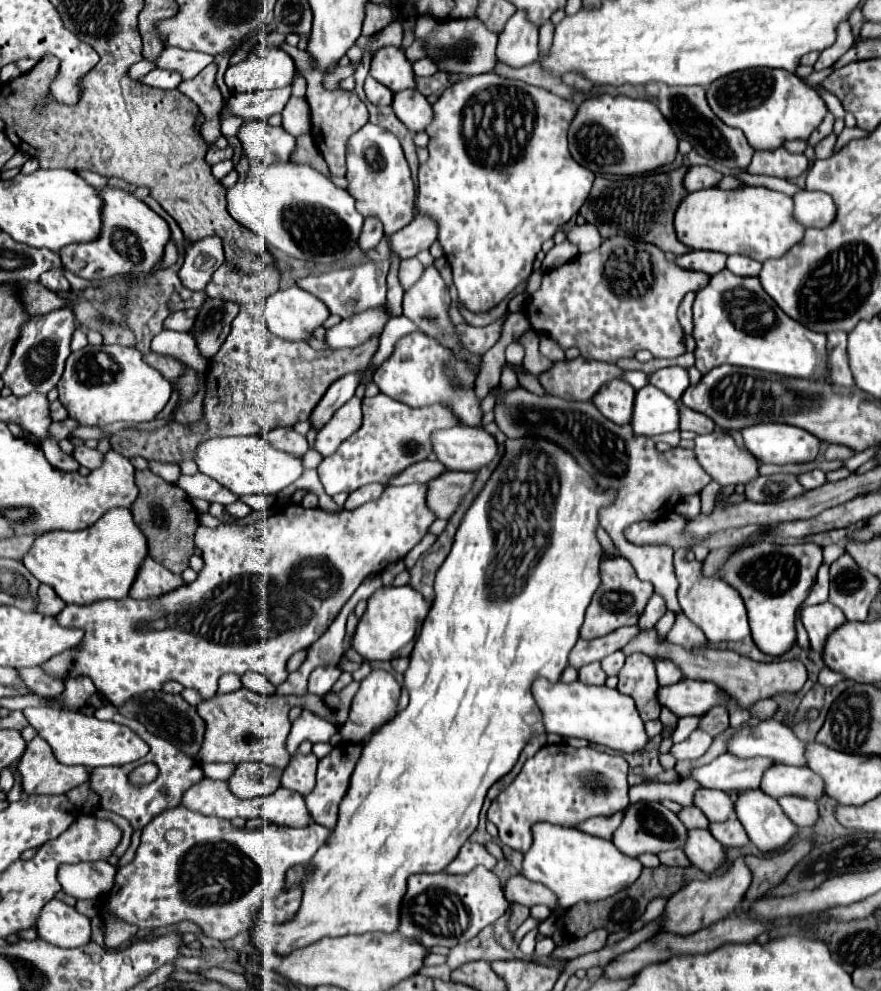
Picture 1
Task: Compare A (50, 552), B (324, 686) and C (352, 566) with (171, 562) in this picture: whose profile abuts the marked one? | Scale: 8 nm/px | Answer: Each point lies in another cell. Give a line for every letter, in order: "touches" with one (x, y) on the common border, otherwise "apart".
A: touches (140, 530)
B: apart
C: touches (193, 536)

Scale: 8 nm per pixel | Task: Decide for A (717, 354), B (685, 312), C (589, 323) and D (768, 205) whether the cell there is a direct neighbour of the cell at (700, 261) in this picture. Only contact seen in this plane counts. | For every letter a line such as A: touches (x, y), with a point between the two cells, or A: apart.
A: touches (718, 272)
B: apart
C: touches (692, 270)
D: touches (711, 250)

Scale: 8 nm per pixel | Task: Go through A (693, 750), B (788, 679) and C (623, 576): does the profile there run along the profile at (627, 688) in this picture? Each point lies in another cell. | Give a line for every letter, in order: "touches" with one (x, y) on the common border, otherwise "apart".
A: apart
B: touches (641, 652)
C: apart

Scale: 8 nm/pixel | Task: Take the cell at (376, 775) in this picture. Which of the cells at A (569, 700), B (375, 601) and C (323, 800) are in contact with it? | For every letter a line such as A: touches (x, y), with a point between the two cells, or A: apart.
A: touches (536, 702)
B: touches (420, 629)
C: touches (348, 788)

